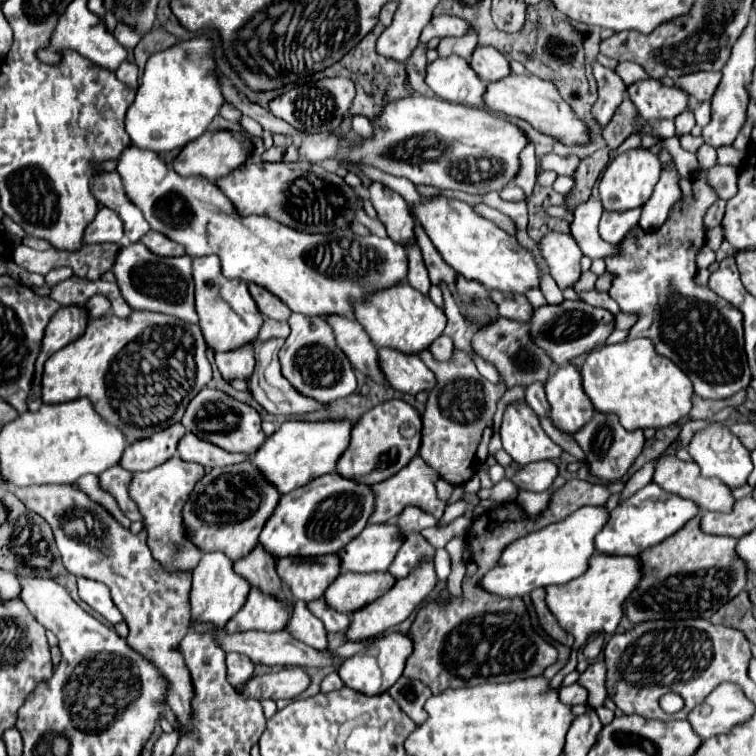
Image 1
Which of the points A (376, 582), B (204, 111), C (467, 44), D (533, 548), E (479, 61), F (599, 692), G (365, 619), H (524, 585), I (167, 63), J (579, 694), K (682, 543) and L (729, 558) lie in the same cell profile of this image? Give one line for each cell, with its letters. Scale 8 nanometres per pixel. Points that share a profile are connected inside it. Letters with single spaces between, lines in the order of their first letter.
A
B I
C
D H
E
F
G
J
K L

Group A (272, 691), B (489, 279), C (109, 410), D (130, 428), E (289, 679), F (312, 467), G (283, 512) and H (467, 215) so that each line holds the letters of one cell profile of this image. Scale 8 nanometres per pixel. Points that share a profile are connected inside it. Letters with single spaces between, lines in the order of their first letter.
A E
B H
C D
F
G

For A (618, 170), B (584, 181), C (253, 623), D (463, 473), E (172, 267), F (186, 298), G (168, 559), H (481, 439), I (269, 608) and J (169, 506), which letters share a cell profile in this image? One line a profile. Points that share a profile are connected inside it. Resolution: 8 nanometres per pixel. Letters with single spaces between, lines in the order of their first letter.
A
B
C I
D H
E F
G J

